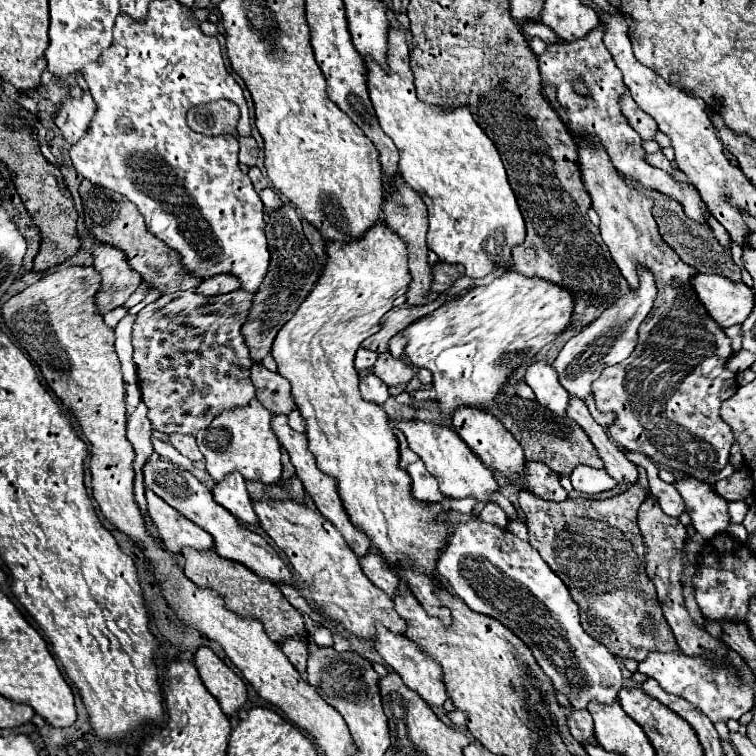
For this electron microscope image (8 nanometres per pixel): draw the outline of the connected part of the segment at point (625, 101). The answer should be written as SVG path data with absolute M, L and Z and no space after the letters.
M626 94L622 98L622 114L628 118L630 126L644 138L644 142L646 142L644 150L650 150L650 152L660 150L660 144L654 140L654 134L658 132L655 120L638 107L630 94Z

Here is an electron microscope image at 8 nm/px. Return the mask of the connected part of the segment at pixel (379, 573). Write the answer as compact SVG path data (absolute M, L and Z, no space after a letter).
M368 552L366 556L360 558L362 572L388 596L394 596L400 578L392 572L392 568L386 564L386 560L378 552Z

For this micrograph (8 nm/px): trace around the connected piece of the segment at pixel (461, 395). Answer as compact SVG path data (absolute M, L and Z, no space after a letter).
M508 272L502 278L496 278L488 286L472 288L464 296L456 300L444 302L438 310L432 314L412 322L408 328L402 330L402 336L406 338L404 356L410 360L416 368L426 368L432 372L432 398L440 406L442 420L452 420L452 414L456 408L480 408L488 410L496 396L502 394L502 388L506 386L510 374L526 364L536 352L540 352L542 346L556 340L562 330L570 326L572 320L572 296L568 290L540 278L526 278L518 272Z

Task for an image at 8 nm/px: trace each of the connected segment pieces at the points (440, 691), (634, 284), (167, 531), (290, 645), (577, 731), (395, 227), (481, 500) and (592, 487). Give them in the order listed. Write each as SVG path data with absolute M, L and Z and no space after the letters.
M376 624L376 650L378 654L386 660L386 664L400 674L400 678L404 680L404 684L414 690L428 706L442 706L444 700L448 698L446 694L446 684L442 680L442 670L440 664L434 662L430 656L426 656L414 642L410 642L406 636L398 636L392 634L388 628L384 628L382 624Z
M574 136L574 140L580 146L578 162L582 168L582 180L592 196L592 208L600 216L600 234L610 250L612 260L620 268L622 276L628 280L630 290L638 288L640 266L648 268L654 274L654 282L658 288L654 308L638 330L634 352L622 364L604 368L600 378L592 384L596 406L600 412L616 414L614 422L608 426L608 432L614 442L624 450L642 452L656 464L684 472L686 476L692 476L696 480L708 480L728 464L730 446L734 442L730 426L720 418L720 404L736 392L736 374L726 368L726 362L732 356L730 338L708 316L704 304L700 304L692 288L692 276L696 276L694 268L684 264L658 234L658 226L652 218L652 200L634 190L634 186L620 176L600 144L594 144L592 138L582 140Z
M146 488L146 500L148 500L148 516L152 518L166 550L178 554L184 546L196 550L212 548L212 538L208 536L208 532L204 532L200 526L190 522L178 510L170 508L166 502L162 502L160 496L156 496L148 488Z
M286 638L280 646L282 646L282 652L296 666L296 670L304 676L306 674L306 660L308 660L308 646L300 638Z
M574 710L568 716L568 728L570 734L578 740L578 742L594 742L598 744L598 740L594 740L594 722L588 710Z
M394 176L394 196L390 196L390 200L384 200L384 224L386 228L390 228L394 234L398 234L408 248L408 272L412 276L410 284L408 284L408 302L410 304L426 304L430 300L434 300L438 294L430 294L430 266L426 260L426 232L428 232L428 208L422 200L422 196L418 196L418 192L414 192L414 188L410 188L400 176Z
M396 420L394 426L398 426L406 434L410 448L414 452L418 452L418 456L426 464L428 472L432 476L436 476L436 480L440 482L440 492L446 498L454 498L454 500L476 498L478 504L486 506L492 502L490 496L500 492L500 486L498 486L492 470L488 470L476 458L476 454L466 446L466 442L452 428L438 426L438 424L426 424L422 420Z
M576 466L570 474L574 490L582 494L598 494L604 490L612 490L616 486L616 480L604 470L604 468L590 468L590 466Z

